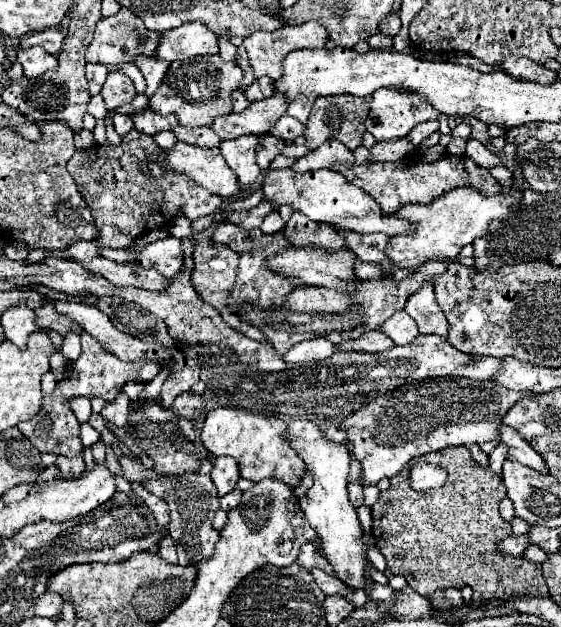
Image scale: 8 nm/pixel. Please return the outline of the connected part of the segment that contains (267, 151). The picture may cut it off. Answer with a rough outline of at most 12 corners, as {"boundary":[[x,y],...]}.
{"boundary":[[266,135],[258,145],[258,165],[266,171],[286,143]]}

